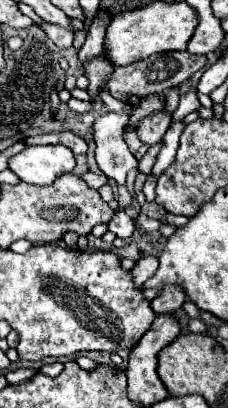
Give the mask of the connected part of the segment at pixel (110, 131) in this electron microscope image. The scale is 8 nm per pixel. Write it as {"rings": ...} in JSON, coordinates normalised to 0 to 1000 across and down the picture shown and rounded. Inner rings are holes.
{"rings":[[[474,275],[412,299],[421,397],[439,417],[518,446],[518,515],[553,515],[579,500],[579,475],[553,461],[561,417],[605,407],[605,392],[570,377],[535,343],[535,314],[561,299],[561,275]]]}

